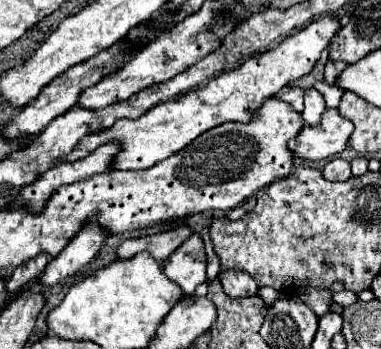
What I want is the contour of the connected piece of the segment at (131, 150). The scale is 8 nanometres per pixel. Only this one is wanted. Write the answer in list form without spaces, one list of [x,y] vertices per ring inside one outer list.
[[[320,17],[298,33],[286,37],[278,47],[254,55],[246,59],[240,67],[210,79],[208,85],[186,93],[176,101],[160,103],[148,109],[138,119],[120,119],[110,129],[92,133],[90,137],[86,137],[86,141],[82,141],[82,145],[78,145],[78,149],[74,149],[74,153],[70,153],[70,157],[66,157],[66,161],[78,161],[100,145],[118,141],[118,145],[122,145],[122,153],[114,157],[114,169],[148,169],[154,163],[184,149],[198,135],[212,127],[224,125],[228,121],[246,123],[264,101],[276,97],[280,89],[292,85],[296,79],[308,75],[314,69],[322,51],[330,45],[330,39],[338,33],[340,27],[342,25],[336,17]]]

